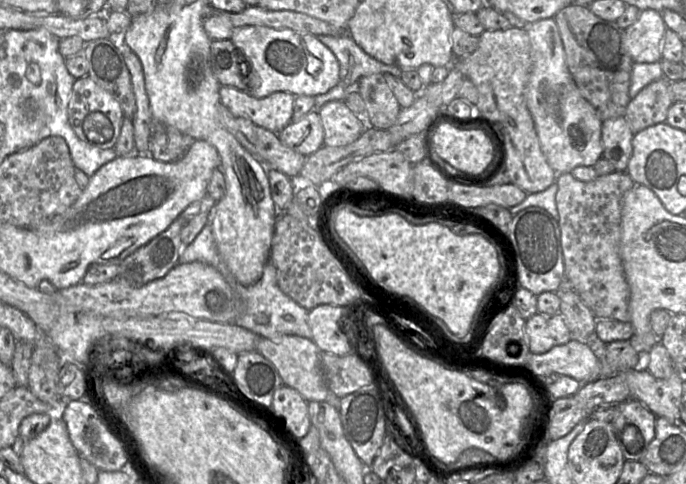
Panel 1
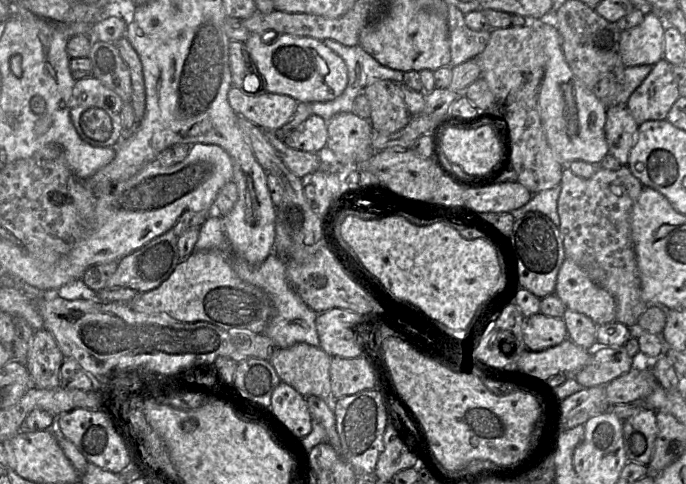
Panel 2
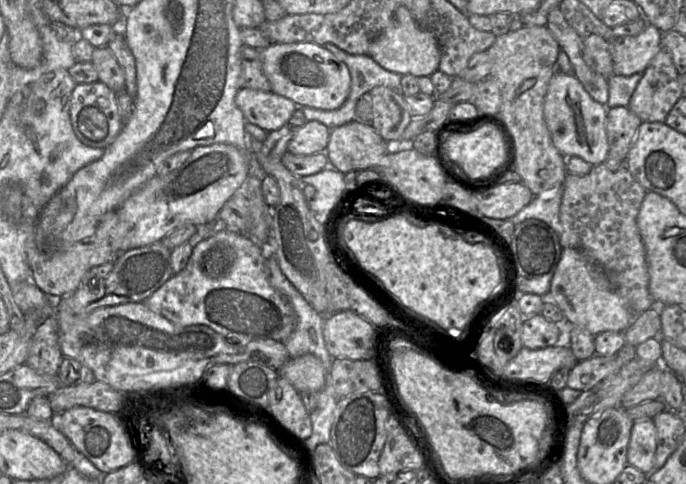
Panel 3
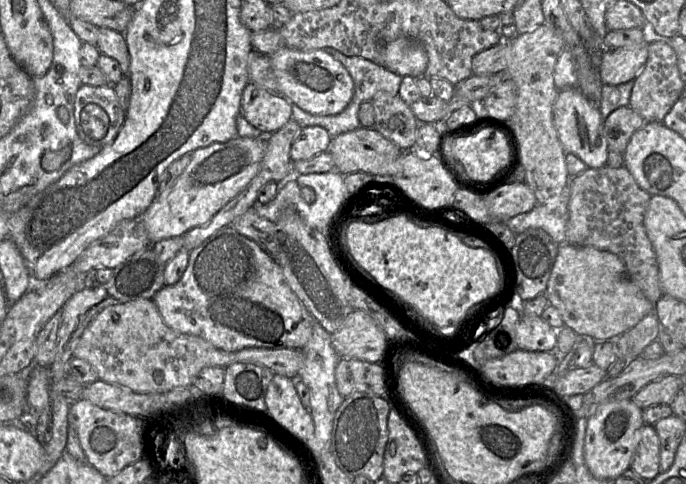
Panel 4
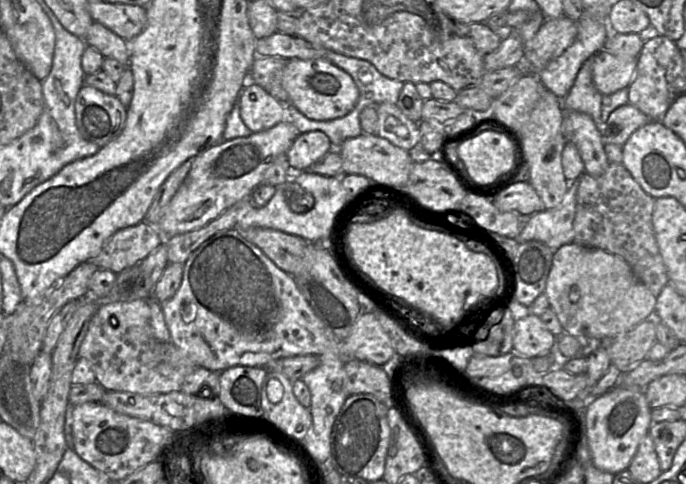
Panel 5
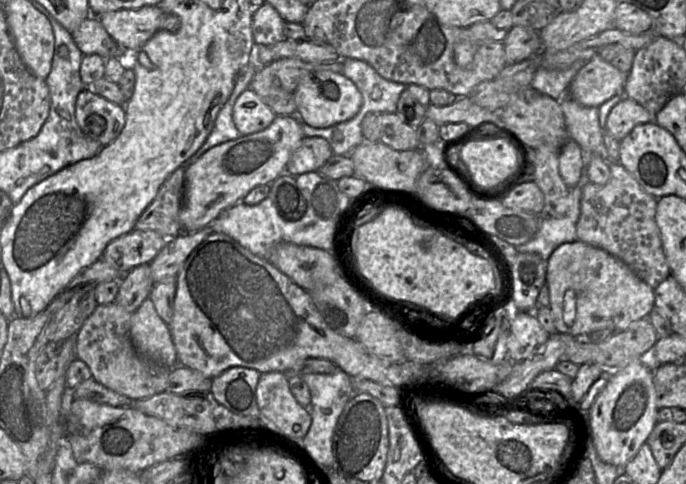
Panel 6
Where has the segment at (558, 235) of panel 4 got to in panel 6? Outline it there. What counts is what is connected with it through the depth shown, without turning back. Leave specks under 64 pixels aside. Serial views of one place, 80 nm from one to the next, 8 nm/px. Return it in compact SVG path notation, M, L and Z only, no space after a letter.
M584 152L580 179L576 186L568 188L566 213L560 218L541 216L539 230L531 240L516 246L517 253L536 253L547 261L560 244L577 240L576 223L580 215L582 188L589 182L587 174L589 155Z

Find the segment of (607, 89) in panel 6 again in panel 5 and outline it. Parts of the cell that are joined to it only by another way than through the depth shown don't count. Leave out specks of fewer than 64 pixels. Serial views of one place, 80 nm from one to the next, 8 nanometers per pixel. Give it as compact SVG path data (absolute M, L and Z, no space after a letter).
M604 49L594 55L592 79L602 95L628 87L636 73L636 59L621 59Z

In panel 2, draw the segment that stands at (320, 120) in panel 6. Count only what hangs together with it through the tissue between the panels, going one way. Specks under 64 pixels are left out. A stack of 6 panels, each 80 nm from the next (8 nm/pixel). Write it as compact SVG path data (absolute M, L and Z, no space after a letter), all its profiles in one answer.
M250 33L244 46L263 79L265 92L287 95L298 103L314 103L334 100L347 87L348 71L344 60L320 40L282 34L266 44L258 34Z

